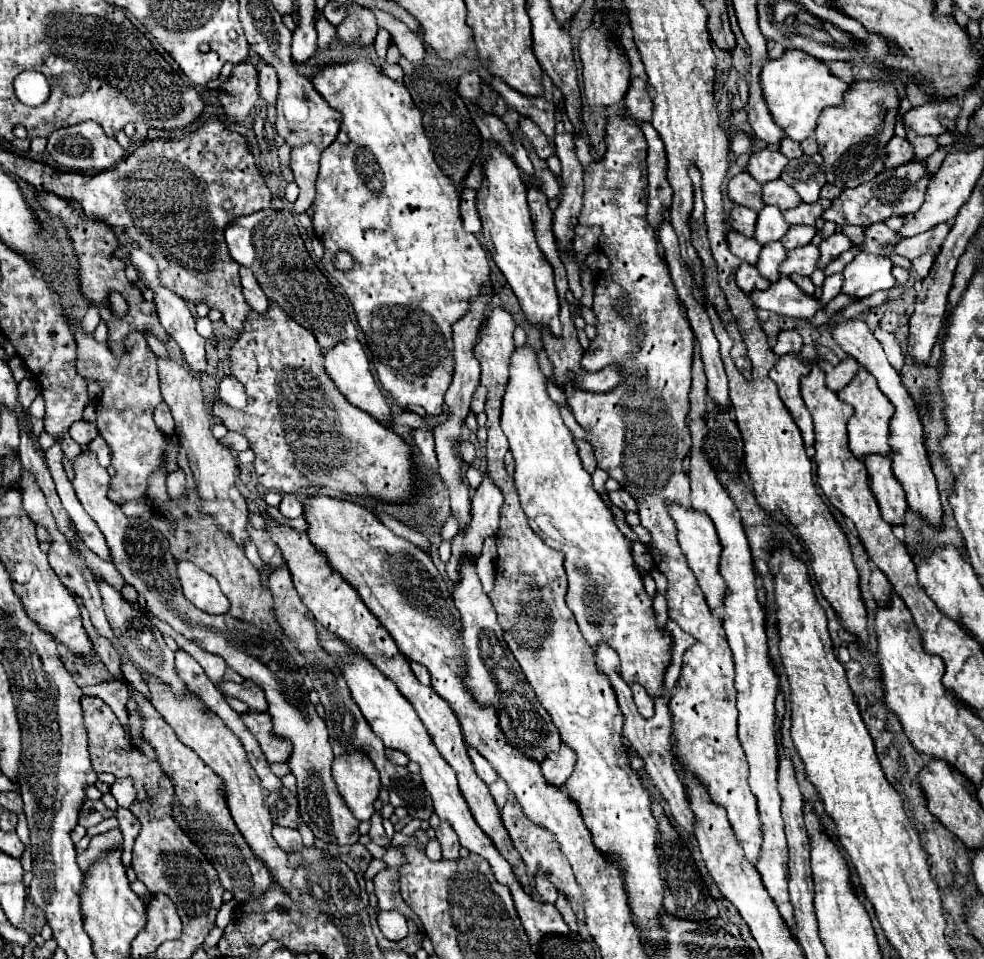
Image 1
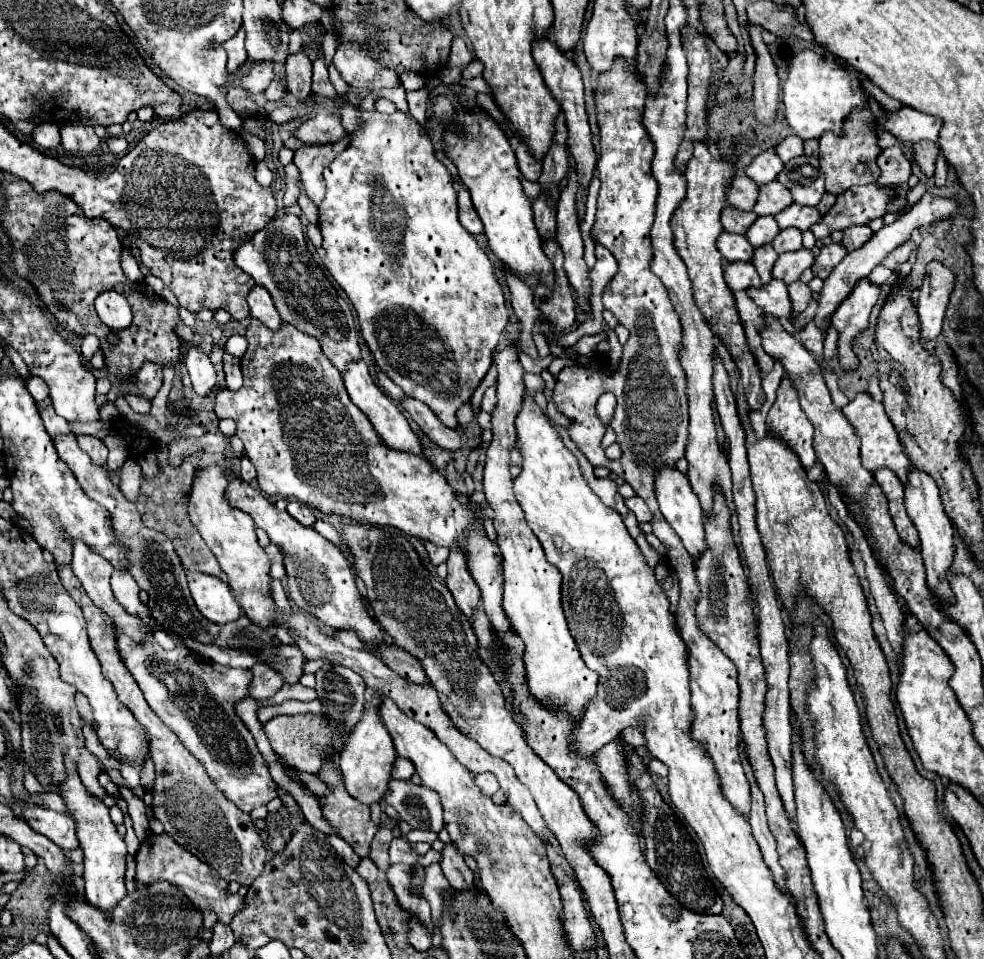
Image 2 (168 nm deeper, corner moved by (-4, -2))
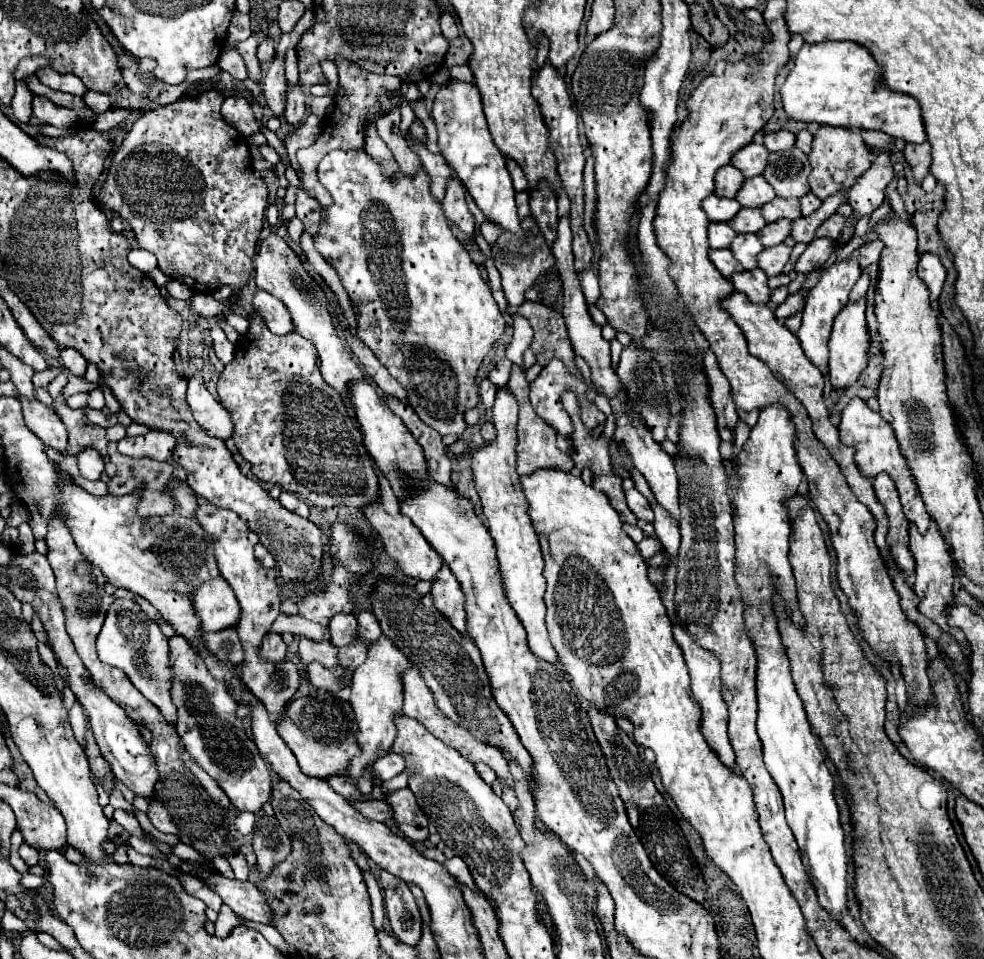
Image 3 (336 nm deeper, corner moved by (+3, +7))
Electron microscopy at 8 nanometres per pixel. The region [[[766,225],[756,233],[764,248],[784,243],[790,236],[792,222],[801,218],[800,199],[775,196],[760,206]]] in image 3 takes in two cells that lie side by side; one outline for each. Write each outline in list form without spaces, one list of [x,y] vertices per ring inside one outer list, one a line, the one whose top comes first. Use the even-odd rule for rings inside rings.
[[[775,196],[769,203],[760,206],[766,224],[774,223],[778,219],[789,221],[801,218],[800,199],[781,198]]]
[[[778,219],[774,223],[766,224],[756,235],[764,248],[775,247],[790,236],[791,227],[792,221],[789,219]]]

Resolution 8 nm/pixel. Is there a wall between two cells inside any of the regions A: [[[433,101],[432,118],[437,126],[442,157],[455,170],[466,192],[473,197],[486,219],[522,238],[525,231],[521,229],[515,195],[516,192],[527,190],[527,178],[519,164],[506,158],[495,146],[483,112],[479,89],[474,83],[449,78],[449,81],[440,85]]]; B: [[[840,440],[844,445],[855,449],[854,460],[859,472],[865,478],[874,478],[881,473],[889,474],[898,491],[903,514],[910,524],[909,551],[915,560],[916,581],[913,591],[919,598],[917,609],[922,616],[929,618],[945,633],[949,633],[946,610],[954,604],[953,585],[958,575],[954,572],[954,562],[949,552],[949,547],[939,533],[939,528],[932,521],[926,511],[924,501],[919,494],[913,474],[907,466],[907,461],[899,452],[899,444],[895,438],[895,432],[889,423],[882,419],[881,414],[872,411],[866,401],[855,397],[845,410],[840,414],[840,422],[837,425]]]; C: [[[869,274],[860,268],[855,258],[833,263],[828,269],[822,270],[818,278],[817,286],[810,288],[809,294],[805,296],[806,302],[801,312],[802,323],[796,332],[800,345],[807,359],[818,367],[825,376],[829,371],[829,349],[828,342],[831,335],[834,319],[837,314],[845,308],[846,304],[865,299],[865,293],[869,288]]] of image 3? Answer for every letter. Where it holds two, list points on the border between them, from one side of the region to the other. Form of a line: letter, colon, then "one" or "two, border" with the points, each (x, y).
A: two, border (506, 158), (505, 165), (515, 192)
B: two, border (931, 520), (928, 528), (923, 533), (910, 524)
C: two, border (862, 270), (848, 294), (848, 302)

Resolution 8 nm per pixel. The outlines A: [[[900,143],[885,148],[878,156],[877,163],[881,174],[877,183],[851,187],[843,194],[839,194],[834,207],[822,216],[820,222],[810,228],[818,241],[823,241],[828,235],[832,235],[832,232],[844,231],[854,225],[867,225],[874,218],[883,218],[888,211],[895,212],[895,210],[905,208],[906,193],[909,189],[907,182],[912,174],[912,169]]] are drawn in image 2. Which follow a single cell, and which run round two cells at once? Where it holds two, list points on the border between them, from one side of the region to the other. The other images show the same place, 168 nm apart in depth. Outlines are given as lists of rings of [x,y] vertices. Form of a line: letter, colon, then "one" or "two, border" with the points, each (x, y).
A: two, border (877, 182), (879, 185), (893, 186), (896, 190), (896, 197), (888, 207), (889, 210)

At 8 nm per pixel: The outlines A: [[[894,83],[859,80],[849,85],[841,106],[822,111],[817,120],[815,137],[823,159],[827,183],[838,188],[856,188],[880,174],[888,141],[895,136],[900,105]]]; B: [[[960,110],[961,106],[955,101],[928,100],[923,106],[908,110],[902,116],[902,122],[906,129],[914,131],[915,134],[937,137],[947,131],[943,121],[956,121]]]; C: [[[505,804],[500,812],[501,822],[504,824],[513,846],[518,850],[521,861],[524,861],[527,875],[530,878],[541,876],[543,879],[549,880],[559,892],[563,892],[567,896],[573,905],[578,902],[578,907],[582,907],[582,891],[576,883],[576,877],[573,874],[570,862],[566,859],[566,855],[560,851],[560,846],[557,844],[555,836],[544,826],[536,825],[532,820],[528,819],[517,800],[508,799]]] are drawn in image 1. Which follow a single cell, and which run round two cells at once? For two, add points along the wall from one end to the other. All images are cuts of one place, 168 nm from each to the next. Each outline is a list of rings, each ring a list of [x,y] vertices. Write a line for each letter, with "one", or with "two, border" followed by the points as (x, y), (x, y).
A: one
B: one
C: one

